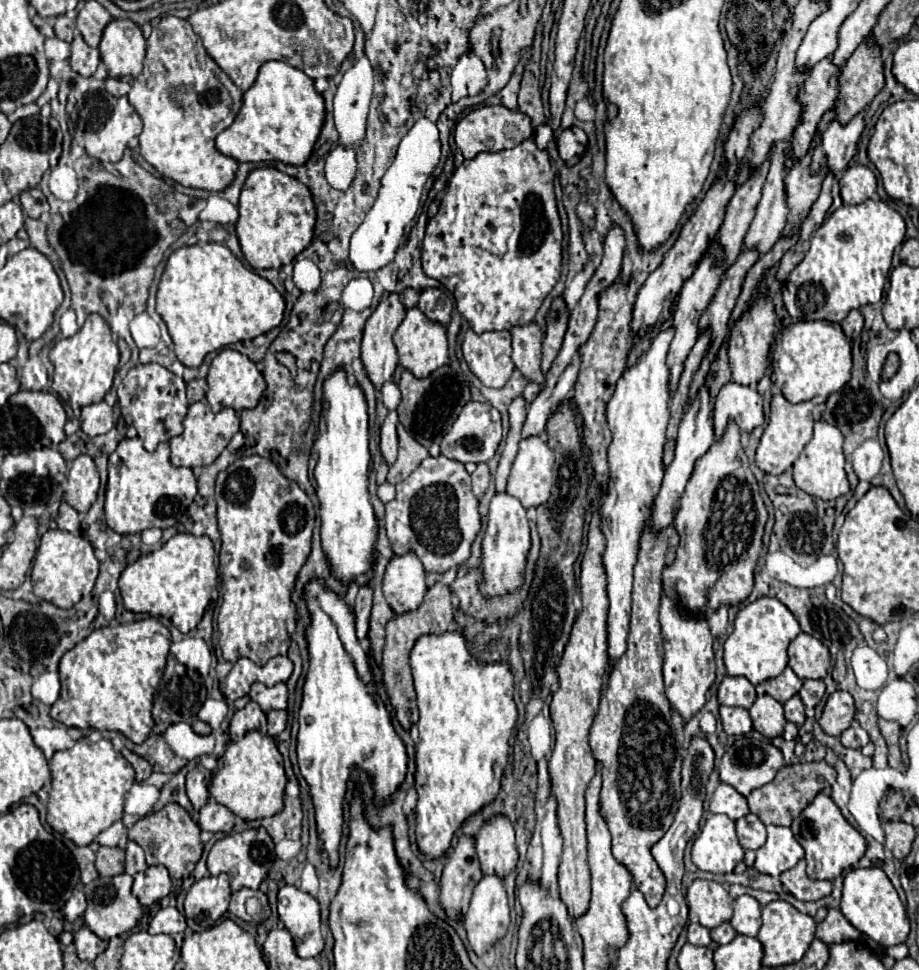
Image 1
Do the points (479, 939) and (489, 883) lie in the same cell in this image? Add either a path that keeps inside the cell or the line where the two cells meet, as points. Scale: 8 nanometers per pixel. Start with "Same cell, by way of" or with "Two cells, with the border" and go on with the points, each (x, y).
Same cell, by way of (484, 911)

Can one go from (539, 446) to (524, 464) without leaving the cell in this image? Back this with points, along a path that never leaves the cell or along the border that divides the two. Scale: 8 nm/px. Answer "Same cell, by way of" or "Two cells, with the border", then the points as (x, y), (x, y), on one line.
Same cell, by way of (526, 460)

